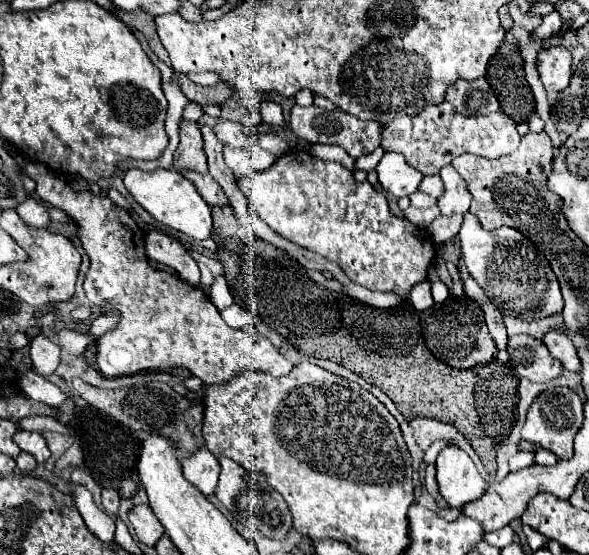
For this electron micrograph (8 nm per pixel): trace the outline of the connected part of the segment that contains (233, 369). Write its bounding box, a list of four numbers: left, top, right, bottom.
[24,161,294,383]

